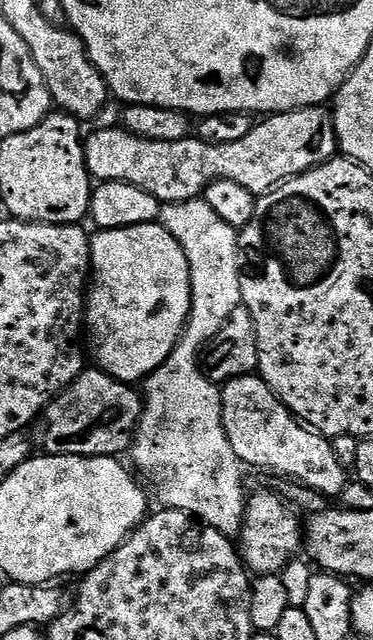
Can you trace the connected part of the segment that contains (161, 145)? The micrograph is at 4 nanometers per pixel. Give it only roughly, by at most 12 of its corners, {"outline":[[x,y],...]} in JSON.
{"outline":[[329,107],[259,119],[240,142],[85,137],[95,181],[163,204],[217,180],[263,196],[339,151]]}

